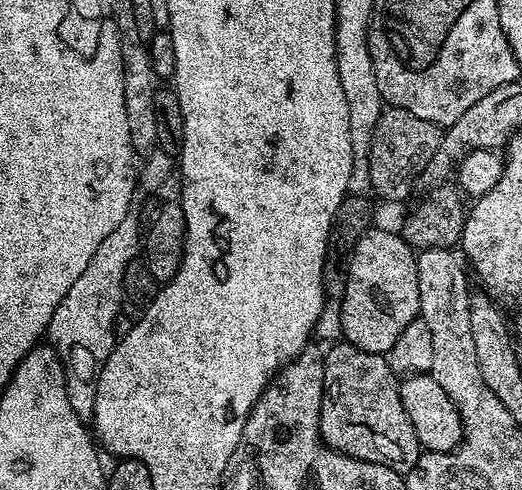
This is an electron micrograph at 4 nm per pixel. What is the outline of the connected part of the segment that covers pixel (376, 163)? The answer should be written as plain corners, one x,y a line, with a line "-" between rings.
384,107
371,135
371,188
376,197
406,201
407,195
415,192
414,180
426,169
442,138
440,125
425,122
425,118
409,114
409,110

